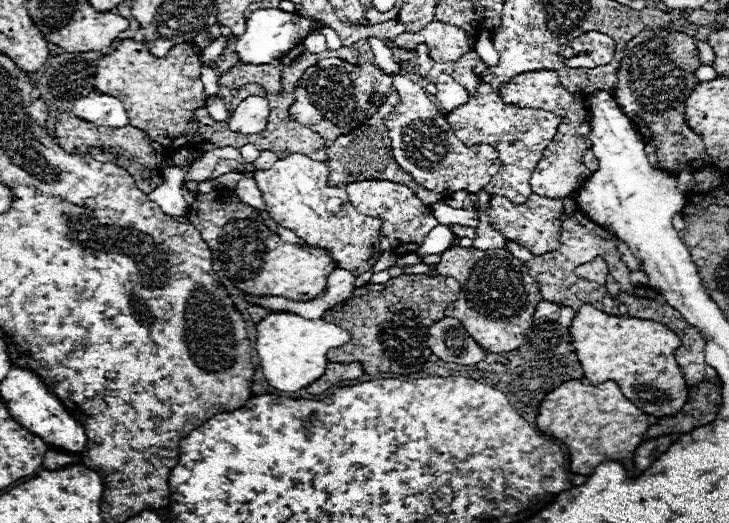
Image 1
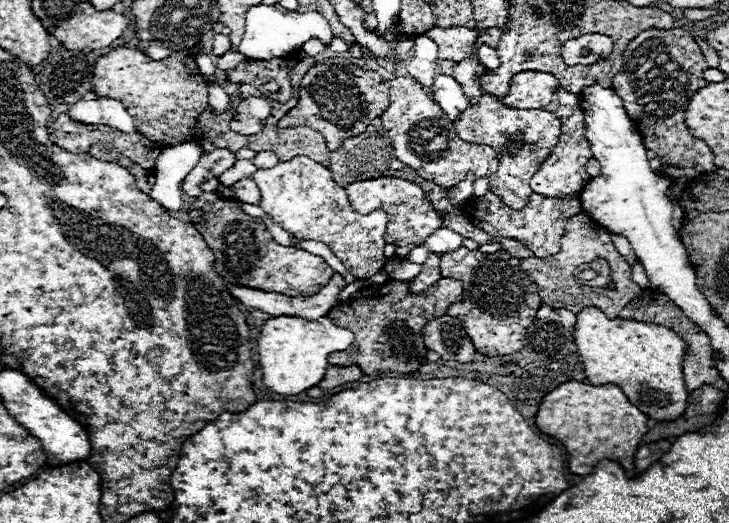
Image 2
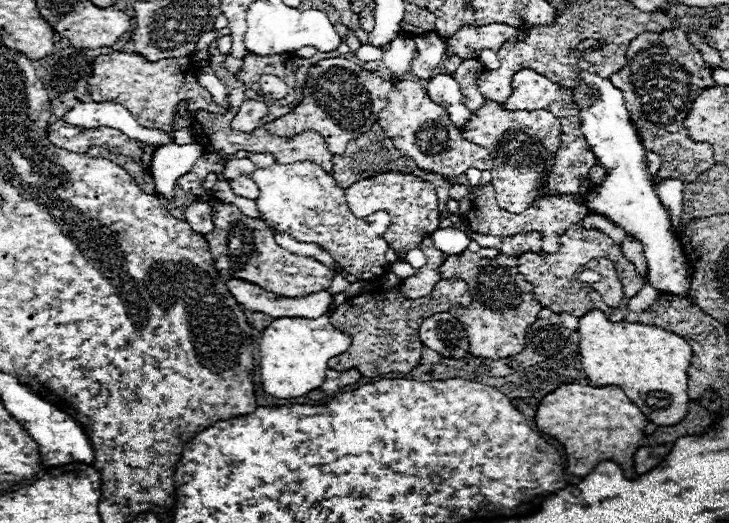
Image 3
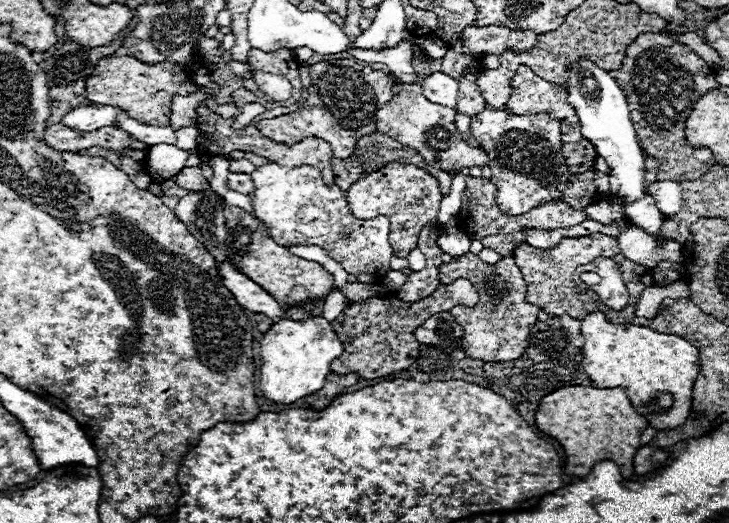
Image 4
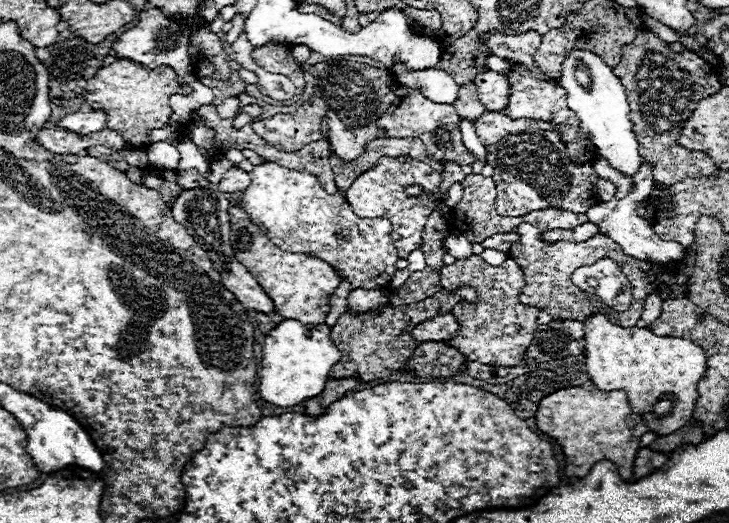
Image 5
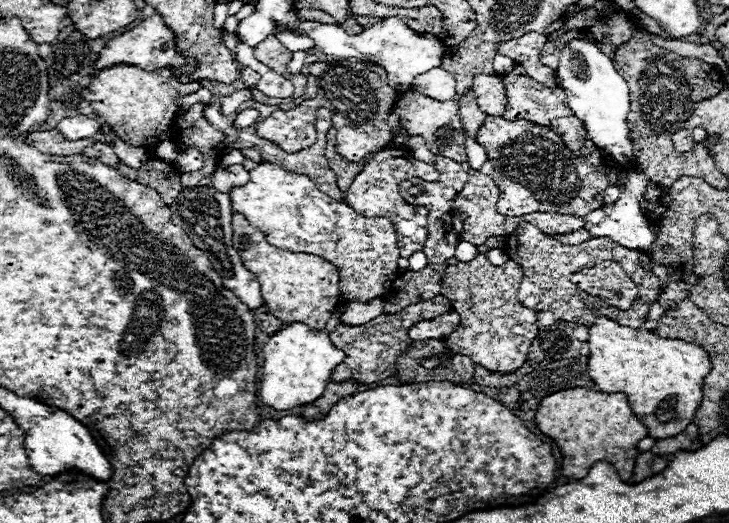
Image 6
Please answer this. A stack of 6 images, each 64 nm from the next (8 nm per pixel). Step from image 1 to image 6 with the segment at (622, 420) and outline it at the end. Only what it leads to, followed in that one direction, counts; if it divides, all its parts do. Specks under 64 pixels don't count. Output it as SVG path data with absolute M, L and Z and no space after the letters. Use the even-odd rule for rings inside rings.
M568 388L546 396L536 410L536 426L562 450L566 458L562 462L562 474L574 478L584 478L602 460L610 462L620 478L628 482L638 458L638 442L648 436L648 428L636 418L622 392L604 394L590 388Z

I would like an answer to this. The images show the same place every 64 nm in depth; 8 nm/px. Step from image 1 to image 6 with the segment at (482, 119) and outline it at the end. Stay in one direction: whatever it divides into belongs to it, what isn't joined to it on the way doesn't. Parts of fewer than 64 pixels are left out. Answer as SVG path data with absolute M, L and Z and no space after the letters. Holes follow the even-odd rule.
M486 116L478 130L478 142L486 148L488 162L494 166L492 180L500 190L498 214L524 216L530 212L558 212L584 218L602 206L602 196L608 186L620 188L598 172L588 156L574 156L560 136L548 126L538 126L528 120L510 122L502 116Z

